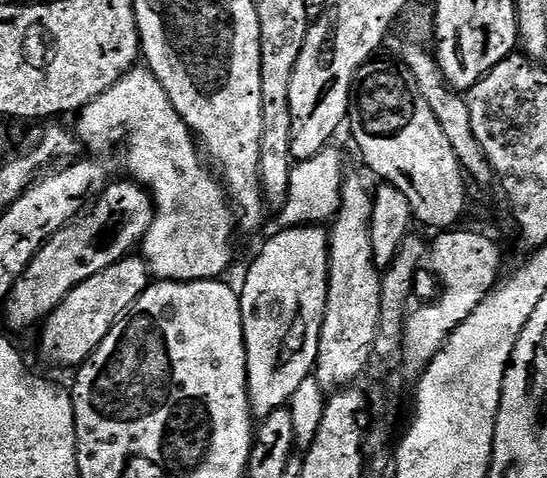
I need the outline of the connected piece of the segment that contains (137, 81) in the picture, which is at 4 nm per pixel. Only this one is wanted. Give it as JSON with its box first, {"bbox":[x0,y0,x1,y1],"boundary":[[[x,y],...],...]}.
{"bbox":[74,65,234,282],"boundary":[[[144,65],[133,67],[117,83],[110,85],[110,89],[80,108],[78,118],[80,120],[74,126],[74,131],[85,148],[112,147],[128,135],[128,171],[132,174],[129,176],[141,187],[150,189],[155,203],[150,229],[142,240],[142,258],[149,272],[157,280],[167,282],[221,278],[232,255],[230,241],[234,231],[234,209],[230,196],[223,182],[214,174],[213,168],[202,158],[194,133],[186,121],[182,121],[178,109],[174,109],[166,89],[162,89],[154,73]]]}

